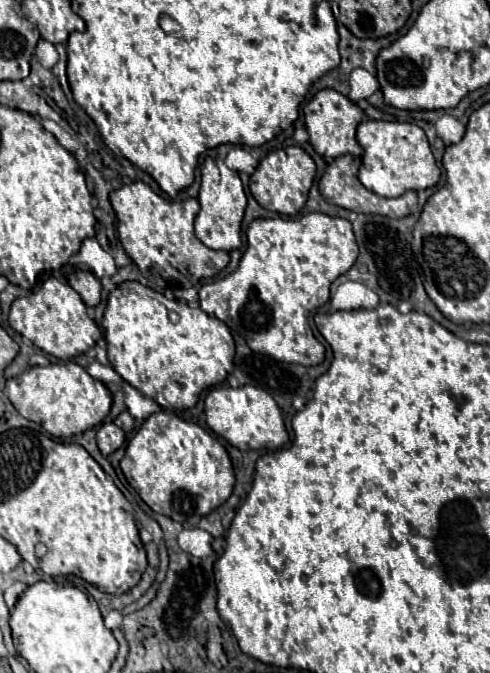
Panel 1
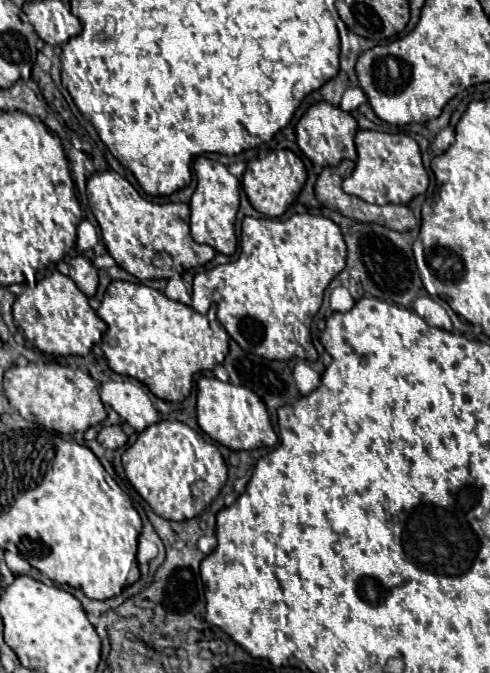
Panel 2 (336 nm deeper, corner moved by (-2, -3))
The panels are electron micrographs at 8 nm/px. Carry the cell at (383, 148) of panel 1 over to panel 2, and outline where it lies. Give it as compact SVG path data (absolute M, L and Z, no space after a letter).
M358 131L356 133L358 161L350 177L344 179L344 191L360 197L366 203L388 205L388 203L410 203L416 195L428 189L428 173L422 165L418 143L404 133L380 133L380 131Z

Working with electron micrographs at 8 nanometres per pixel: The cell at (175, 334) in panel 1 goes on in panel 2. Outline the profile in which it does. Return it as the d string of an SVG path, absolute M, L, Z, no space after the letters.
M112 281L104 293L98 315L108 325L106 337L114 337L102 345L110 369L118 375L138 379L164 401L184 401L192 389L194 375L214 369L214 365L222 363L228 353L230 337L214 311L202 315L140 283Z

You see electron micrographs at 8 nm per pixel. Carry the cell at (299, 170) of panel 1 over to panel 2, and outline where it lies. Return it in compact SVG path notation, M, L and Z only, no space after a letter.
M288 149L272 151L262 159L250 161L246 165L244 177L242 177L242 189L248 195L252 207L268 217L280 217L284 211L296 201L300 189L306 183L306 169L304 163Z

